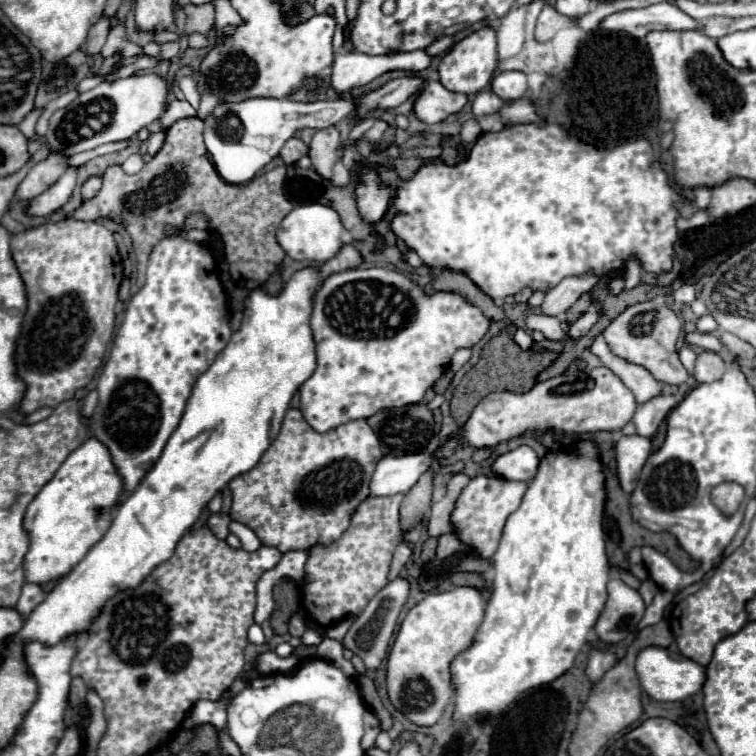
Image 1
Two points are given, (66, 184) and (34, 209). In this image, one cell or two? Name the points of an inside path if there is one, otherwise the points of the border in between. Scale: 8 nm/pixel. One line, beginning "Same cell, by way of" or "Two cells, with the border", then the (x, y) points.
Same cell, by way of (53, 202)

